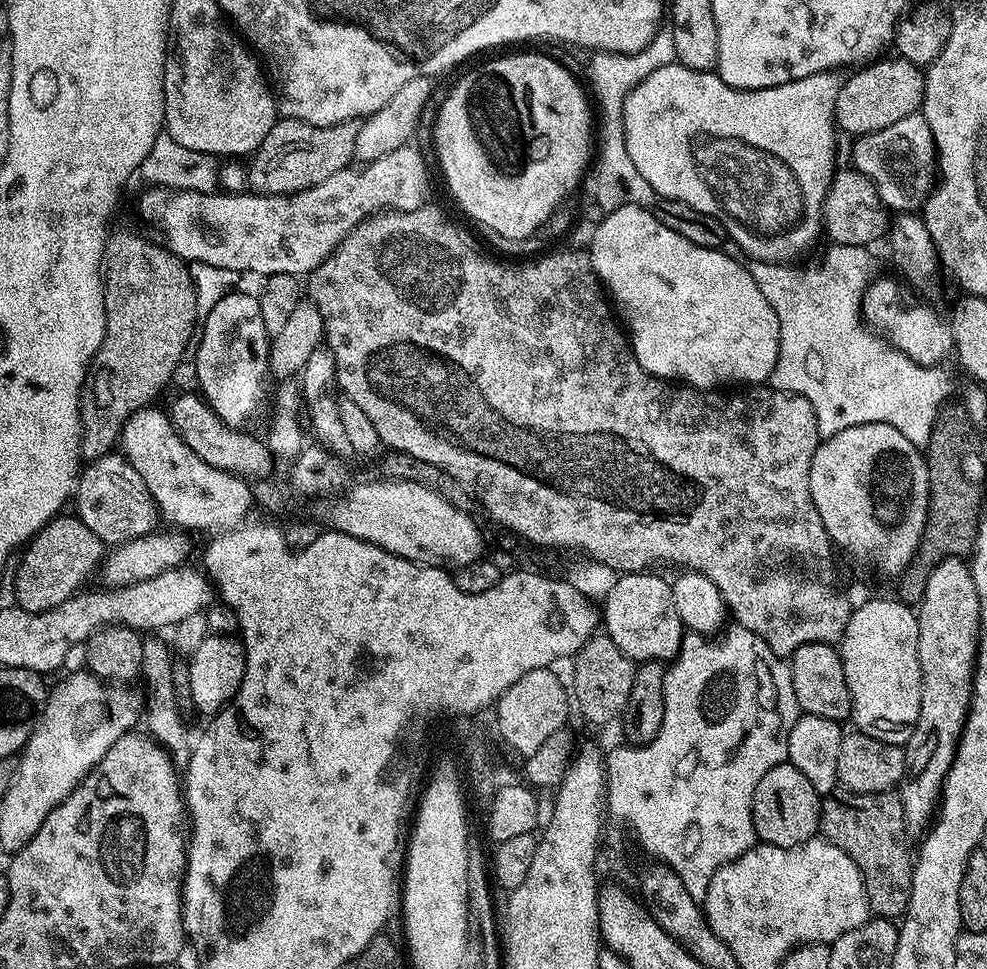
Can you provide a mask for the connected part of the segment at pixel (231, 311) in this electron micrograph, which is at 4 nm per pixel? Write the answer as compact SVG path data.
M233 290L228 292L223 298L222 302L218 302L214 306L214 310L210 310L203 317L202 327L198 332L198 339L194 344L194 352L196 348L196 380L200 383L198 387L199 395L203 396L204 401L208 403L208 407L211 408L212 413L223 423L228 425L229 428L235 428L237 430L243 429L244 424L248 424L260 411L264 408L264 379L269 379L270 369L268 366L268 350L270 347L270 337L263 325L261 311L259 310L259 299L255 295L251 296L248 292L240 292L241 290Z

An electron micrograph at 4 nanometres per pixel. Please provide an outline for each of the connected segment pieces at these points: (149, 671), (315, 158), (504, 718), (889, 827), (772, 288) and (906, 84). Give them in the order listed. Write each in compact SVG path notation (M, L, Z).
M148 632L143 635L142 642L142 668L141 677L146 680L148 692L145 691L144 698L144 723L148 734L155 737L165 751L172 757L173 763L178 766L186 766L192 756L193 743L192 734L184 722L183 712L176 702L172 683L172 670L174 656L158 632Z
M277 119L250 158L249 187L257 194L290 195L324 182L332 174L351 165L360 125L357 120L347 120L328 127L316 127L298 119Z
M539 668L530 670L500 695L494 705L496 712L496 728L504 739L508 748L513 748L520 755L526 758L554 734L554 730L565 727L568 720L568 704L570 708L570 692L564 684L555 676L552 668Z
M837 790L821 799L819 835L828 840L838 850L842 850L858 866L864 879L869 909L877 917L893 922L899 921L908 909L910 886L912 885L913 849L908 849L910 833L904 820L904 811L899 795L895 791L858 794L847 790Z
M829 243L827 247L817 264L808 264L805 268L795 268L797 265L792 262L768 264L765 260L747 265L748 273L754 282L758 282L758 290L762 290L766 302L774 306L774 314L778 314L780 345L771 387L806 398L810 406L814 406L821 437L827 438L859 424L889 424L906 434L916 448L927 449L936 415L949 399L948 391L952 388L943 372L945 369L915 364L906 354L866 327L862 319L864 292L878 276L876 260L868 253L871 251L865 246L845 244Z
M899 54L893 60L877 59L845 79L838 90L834 119L841 133L849 132L852 138L865 136L886 126L894 126L901 118L920 112L924 103L924 72L921 65L903 60Z

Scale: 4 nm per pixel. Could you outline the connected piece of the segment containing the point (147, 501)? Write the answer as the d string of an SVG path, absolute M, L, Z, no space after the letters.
M111 452L91 461L77 479L74 489L74 508L81 522L105 545L125 544L134 538L147 536L159 525L156 507L146 484L133 464L118 452Z

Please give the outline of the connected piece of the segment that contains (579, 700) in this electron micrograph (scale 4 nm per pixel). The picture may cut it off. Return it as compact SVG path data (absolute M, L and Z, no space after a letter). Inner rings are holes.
M597 634L584 643L574 657L576 665L572 668L570 692L574 704L592 724L608 724L611 720L619 721L630 699L637 665L629 656L622 654L618 646L607 634Z

